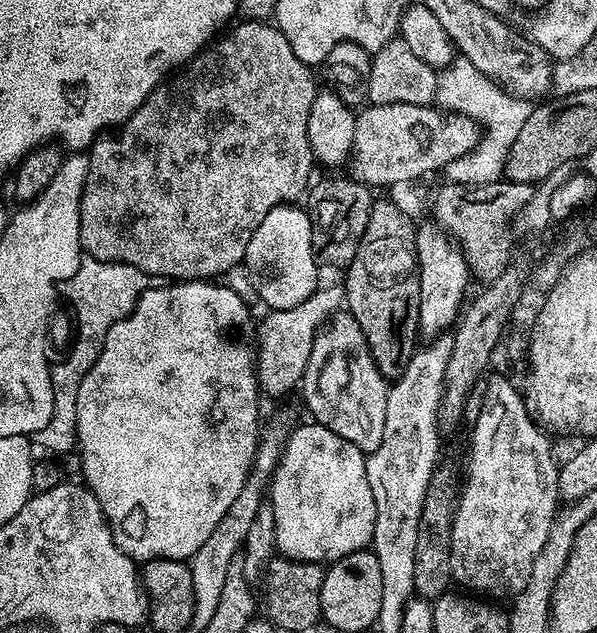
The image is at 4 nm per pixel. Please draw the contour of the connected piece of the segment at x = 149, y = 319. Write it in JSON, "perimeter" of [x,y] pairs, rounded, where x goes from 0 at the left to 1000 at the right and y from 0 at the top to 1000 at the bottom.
{"perimeter":[[[357,441],[298,444],[280,453],[266,453],[243,464],[223,502],[204,506],[201,512],[191,512],[186,523],[179,523],[176,547],[162,572],[151,580],[146,599],[139,599],[132,610],[127,708],[137,722],[136,754],[159,788],[166,788],[193,858],[231,889],[261,880],[315,888],[327,870],[333,870],[333,864],[347,858],[353,839],[360,839],[367,820],[380,814],[380,801],[387,801],[390,790],[400,784],[400,776],[407,776],[407,763],[414,763],[414,750],[424,736],[430,711],[434,673],[439,670],[437,652],[430,648],[439,629],[430,607],[427,551],[419,534],[417,539],[410,534],[417,488],[414,477],[382,449],[365,447]]]}

